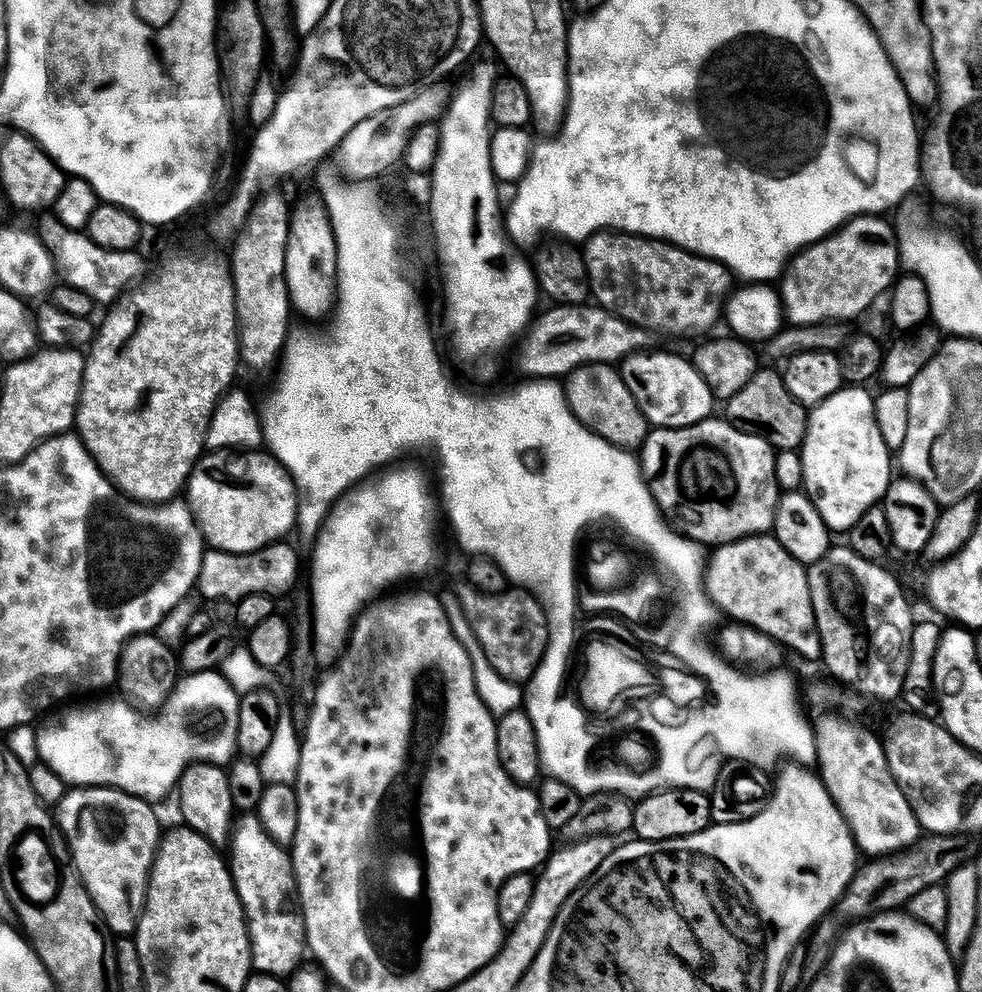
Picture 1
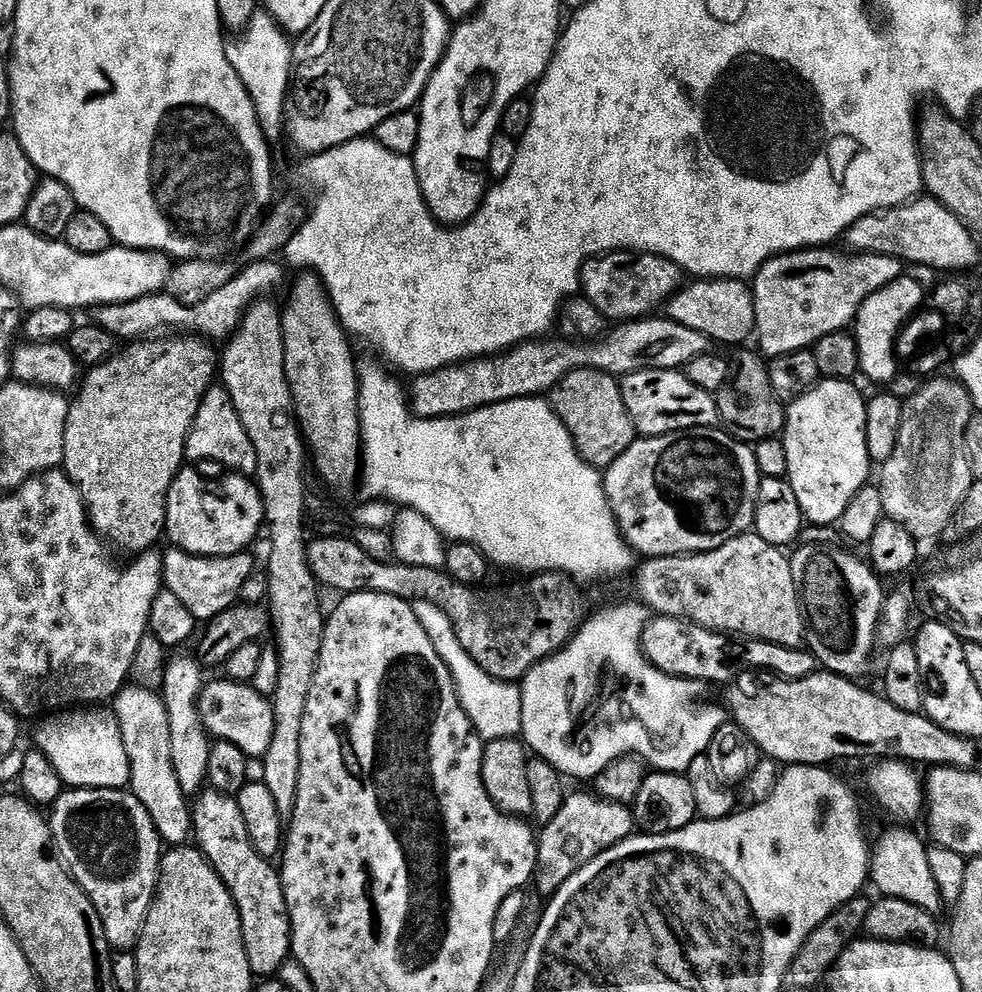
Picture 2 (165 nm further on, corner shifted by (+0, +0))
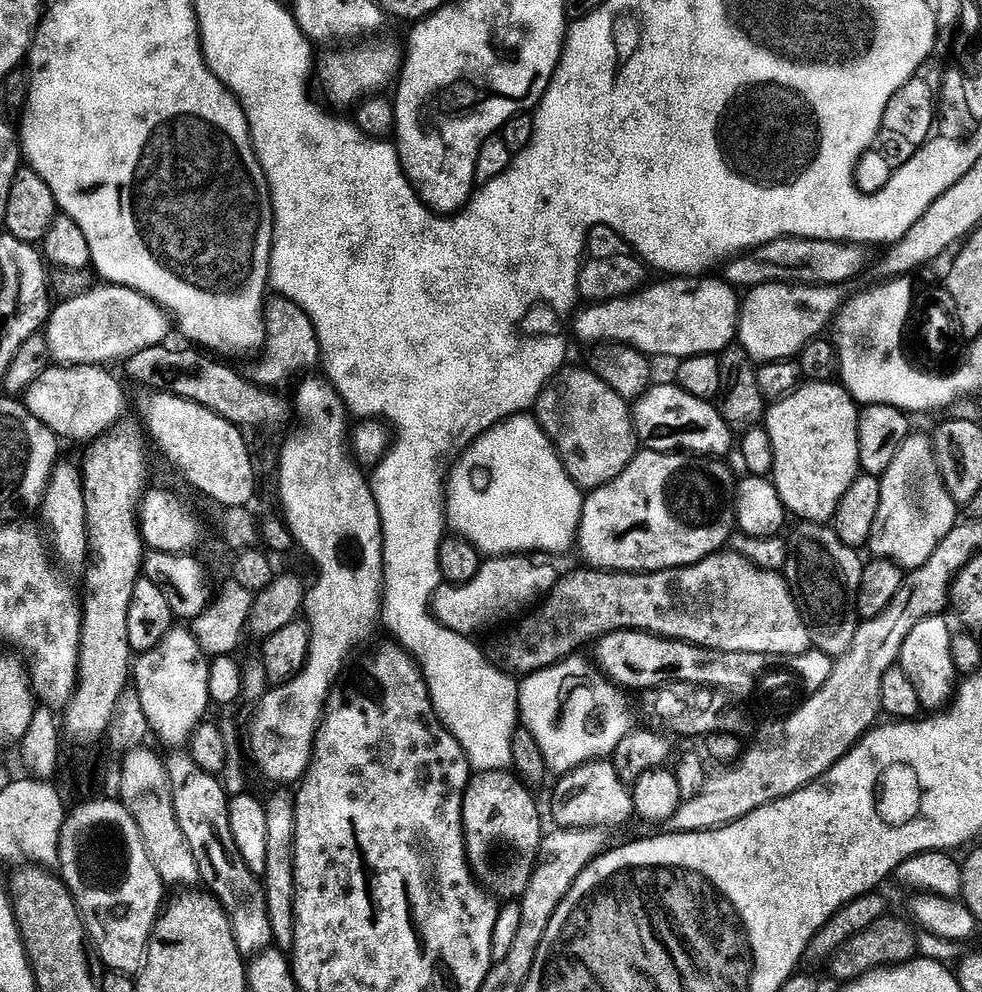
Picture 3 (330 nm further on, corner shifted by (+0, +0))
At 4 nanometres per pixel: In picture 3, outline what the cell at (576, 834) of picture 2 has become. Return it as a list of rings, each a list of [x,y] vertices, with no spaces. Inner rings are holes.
[[[597,758],[559,777],[552,792],[552,816],[566,828],[594,828],[633,819],[632,789],[625,783],[613,761]]]

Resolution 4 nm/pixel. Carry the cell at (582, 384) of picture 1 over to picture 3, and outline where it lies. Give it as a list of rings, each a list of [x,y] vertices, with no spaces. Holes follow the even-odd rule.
[[[565,367],[536,399],[534,419],[560,453],[560,461],[576,487],[601,488],[610,483],[636,456],[636,423],[632,421],[629,401],[618,398],[595,371]]]

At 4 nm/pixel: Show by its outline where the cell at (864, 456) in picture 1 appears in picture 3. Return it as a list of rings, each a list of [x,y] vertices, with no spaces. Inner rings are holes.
[[[836,382],[801,383],[796,391],[791,392],[786,398],[775,401],[767,409],[762,424],[768,429],[770,442],[774,448],[774,464],[770,479],[775,484],[785,509],[791,515],[793,512],[797,516],[795,518],[797,521],[827,525],[835,517],[842,494],[846,494],[846,490],[862,472],[858,458],[859,421],[860,408],[856,401]]]

